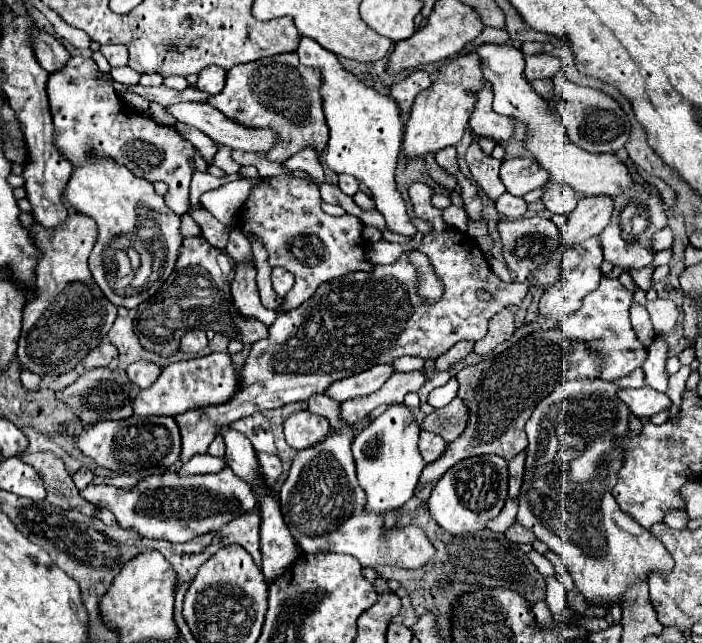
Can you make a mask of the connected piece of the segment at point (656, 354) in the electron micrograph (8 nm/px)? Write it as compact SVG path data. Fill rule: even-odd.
M656 338L648 349L648 356L642 369L647 385L666 392L668 390L668 379L666 376L666 361L668 353L668 344L665 340ZM650 372L652 372L652 380L650 380Z

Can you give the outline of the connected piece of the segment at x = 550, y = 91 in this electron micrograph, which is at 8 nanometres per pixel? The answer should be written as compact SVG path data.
M552 78L534 80L534 82L530 82L530 84L532 84L532 88L536 90L536 94L542 96L544 100L550 100L550 98L554 96L554 82L552 82Z

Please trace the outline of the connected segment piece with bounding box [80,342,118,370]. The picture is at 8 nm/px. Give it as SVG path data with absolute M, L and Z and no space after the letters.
M102 342L94 350L90 350L90 354L84 356L84 360L80 362L80 366L86 368L86 370L100 368L100 366L108 366L114 356L118 356L118 350L114 350L114 344Z

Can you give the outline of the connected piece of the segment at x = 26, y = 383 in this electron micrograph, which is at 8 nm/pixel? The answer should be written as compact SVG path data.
M23 370L20 375L21 382L23 386L29 391L29 392L36 392L39 387L40 383L40 376L36 373L32 373L28 370Z

